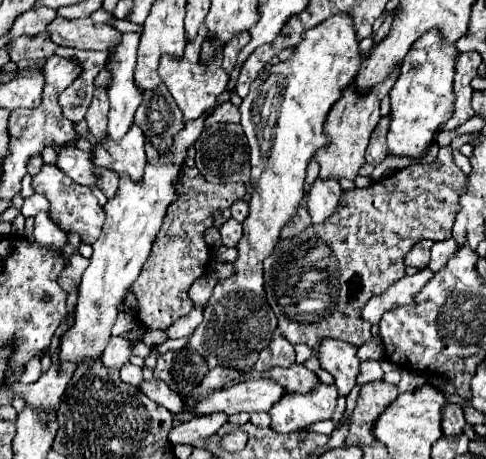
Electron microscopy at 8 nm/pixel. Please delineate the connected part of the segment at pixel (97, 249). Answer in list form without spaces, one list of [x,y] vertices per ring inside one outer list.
[[[206,112],[194,122],[186,122],[184,130],[180,130],[172,138],[172,146],[166,154],[158,156],[156,164],[146,164],[144,176],[140,182],[130,180],[130,176],[120,176],[118,192],[114,198],[110,198],[102,208],[106,212],[106,220],[102,226],[102,234],[92,244],[94,254],[90,258],[90,264],[82,276],[82,284],[78,286],[78,304],[76,304],[76,322],[74,326],[62,336],[60,344],[60,360],[76,362],[92,360],[102,354],[106,348],[106,340],[110,338],[110,328],[114,326],[118,306],[122,306],[122,300],[126,296],[128,286],[138,278],[138,272],[142,270],[142,264],[146,262],[146,256],[150,254],[152,242],[162,226],[166,208],[178,200],[176,182],[182,174],[186,148],[198,140],[198,136],[204,130],[204,120],[212,112]]]

